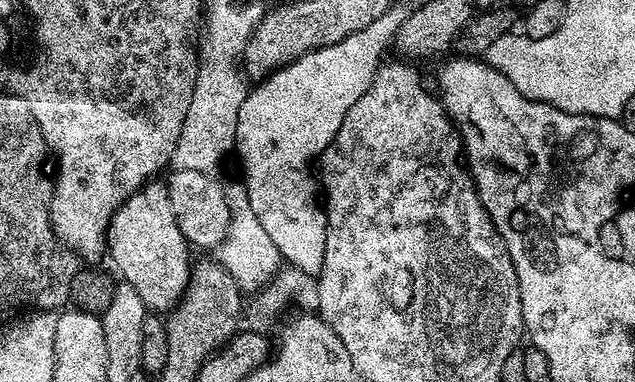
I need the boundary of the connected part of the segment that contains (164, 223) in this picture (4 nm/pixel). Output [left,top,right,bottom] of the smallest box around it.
[107,181,193,313]

